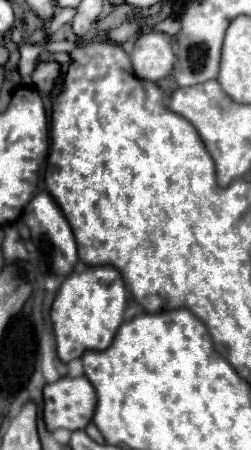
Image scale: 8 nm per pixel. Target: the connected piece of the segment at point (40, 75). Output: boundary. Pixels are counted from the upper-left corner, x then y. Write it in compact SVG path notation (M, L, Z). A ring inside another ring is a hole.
M47 60L47 62L37 62L35 64L35 70L31 74L33 78L33 84L37 86L39 92L43 94L51 94L57 86L57 82L61 80L61 64L57 60Z

